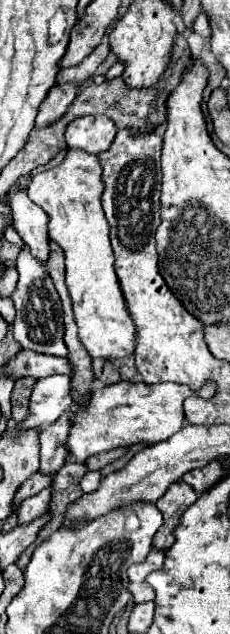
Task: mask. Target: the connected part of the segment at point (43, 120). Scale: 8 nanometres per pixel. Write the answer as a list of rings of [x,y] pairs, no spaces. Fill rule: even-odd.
[[[63,83],[63,85],[53,85],[47,93],[47,97],[43,99],[43,103],[39,105],[39,111],[37,111],[37,125],[45,127],[53,121],[57,121],[67,105],[73,101],[73,97],[77,95],[79,91],[79,83]]]

